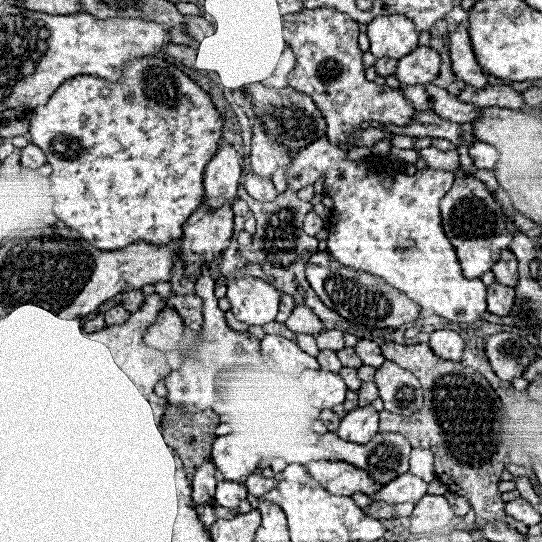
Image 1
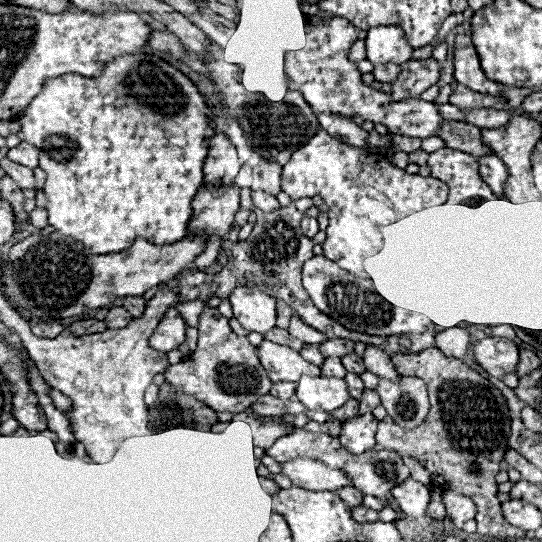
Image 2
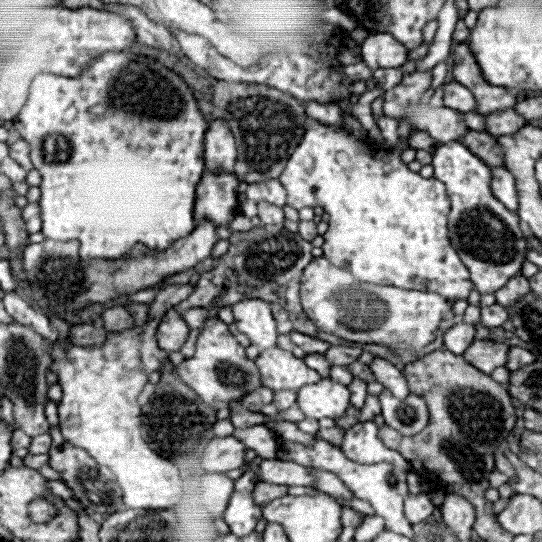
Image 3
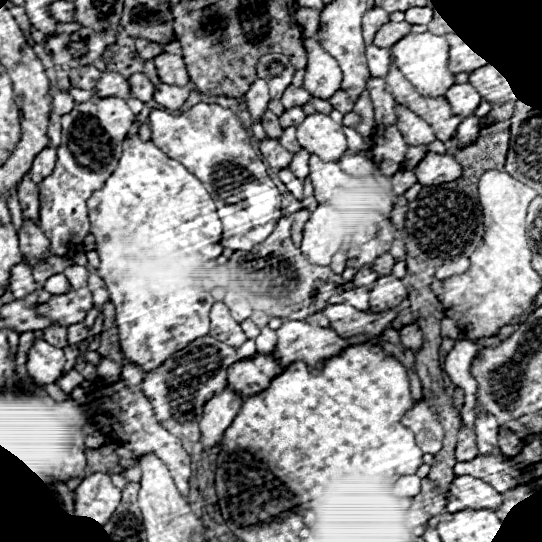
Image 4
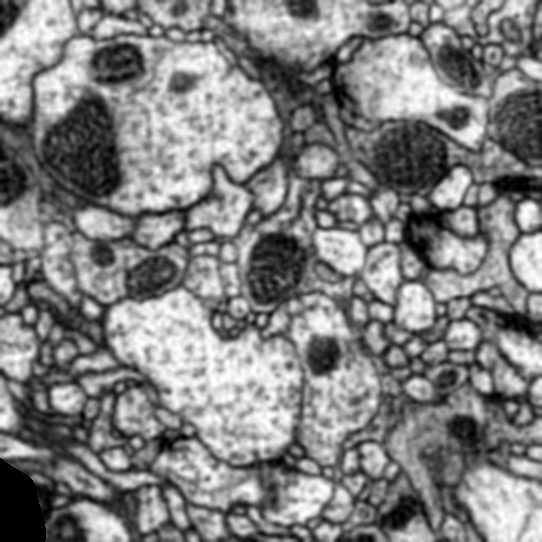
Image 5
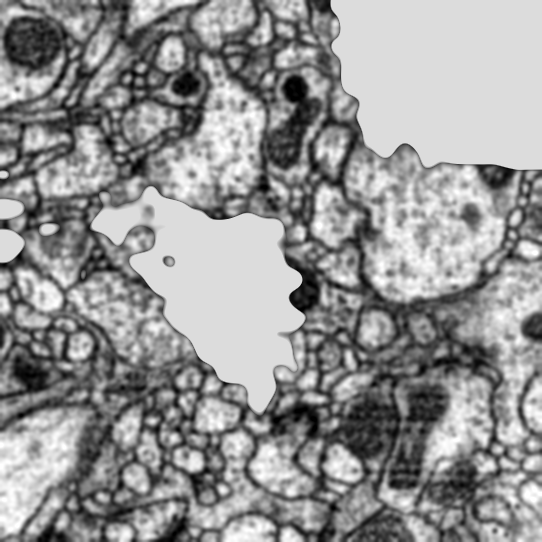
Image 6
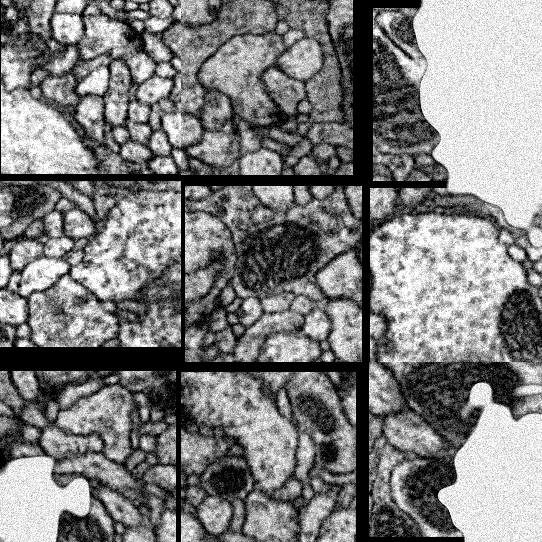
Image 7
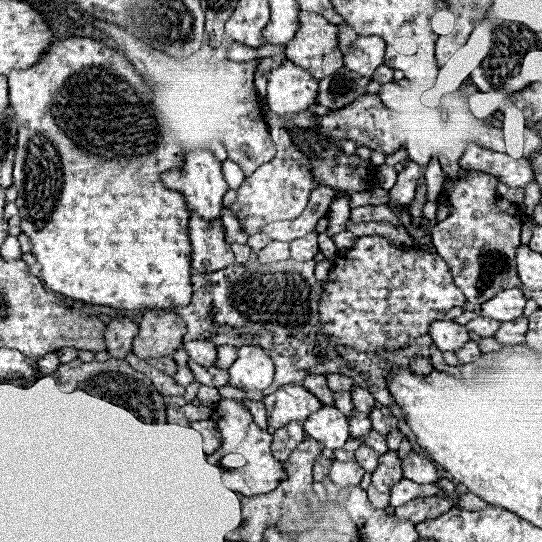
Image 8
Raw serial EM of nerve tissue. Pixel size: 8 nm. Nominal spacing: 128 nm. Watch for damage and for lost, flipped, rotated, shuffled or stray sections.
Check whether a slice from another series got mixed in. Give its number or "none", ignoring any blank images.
none

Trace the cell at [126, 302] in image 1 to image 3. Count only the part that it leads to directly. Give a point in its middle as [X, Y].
[140, 312]

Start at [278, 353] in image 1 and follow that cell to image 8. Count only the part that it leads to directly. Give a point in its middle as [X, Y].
[290, 403]

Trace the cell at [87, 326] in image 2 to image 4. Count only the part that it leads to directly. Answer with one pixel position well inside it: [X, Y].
[449, 329]

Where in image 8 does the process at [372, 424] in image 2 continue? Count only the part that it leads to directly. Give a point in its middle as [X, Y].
[344, 475]

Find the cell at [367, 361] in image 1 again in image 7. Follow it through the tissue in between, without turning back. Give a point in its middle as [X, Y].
[88, 113]

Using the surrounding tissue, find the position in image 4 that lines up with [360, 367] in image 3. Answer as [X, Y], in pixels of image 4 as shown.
[270, 140]

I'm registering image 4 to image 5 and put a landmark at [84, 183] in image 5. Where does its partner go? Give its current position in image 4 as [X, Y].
[235, 473]

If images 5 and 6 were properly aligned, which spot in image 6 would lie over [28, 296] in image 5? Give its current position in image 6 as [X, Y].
[274, 28]

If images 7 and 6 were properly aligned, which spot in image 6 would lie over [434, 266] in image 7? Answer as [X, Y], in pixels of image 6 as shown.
[424, 250]

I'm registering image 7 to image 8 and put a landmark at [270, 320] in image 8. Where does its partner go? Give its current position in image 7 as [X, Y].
[265, 228]

